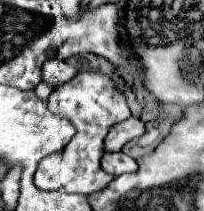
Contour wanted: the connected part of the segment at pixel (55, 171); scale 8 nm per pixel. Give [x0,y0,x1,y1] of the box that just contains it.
[34,70,131,194]

